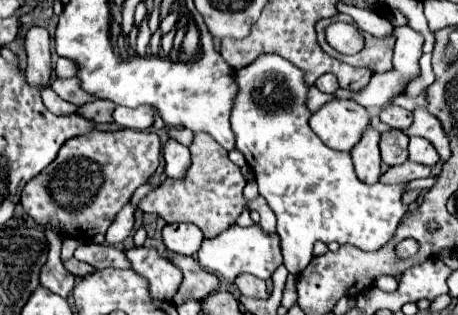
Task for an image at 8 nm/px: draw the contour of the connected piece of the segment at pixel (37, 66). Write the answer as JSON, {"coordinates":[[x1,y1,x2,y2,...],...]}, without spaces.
{"coordinates":[[30,27,26,33,26,83,36,85,40,89,50,87,52,81,52,61,50,61,50,37,44,27]]}

